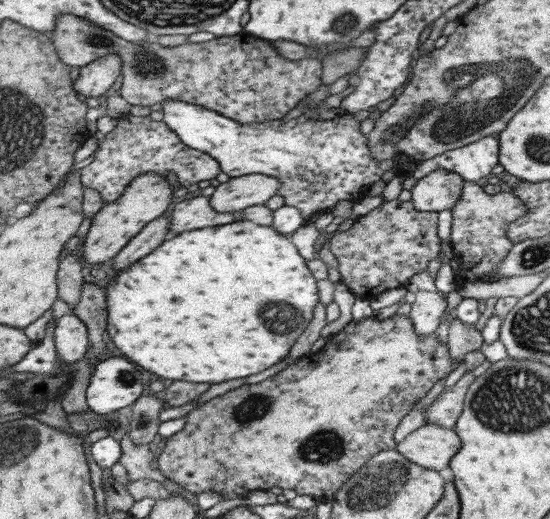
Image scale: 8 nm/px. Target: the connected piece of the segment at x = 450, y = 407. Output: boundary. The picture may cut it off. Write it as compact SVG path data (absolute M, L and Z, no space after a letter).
M448 388L430 403L426 409L426 422L446 429L454 429L457 419L463 412L464 400L467 393L454 393Z

